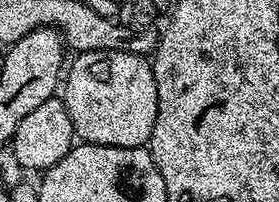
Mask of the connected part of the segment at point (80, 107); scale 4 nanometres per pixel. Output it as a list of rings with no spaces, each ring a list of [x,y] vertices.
[[[101,49],[77,54],[68,65],[64,77],[65,103],[72,119],[75,138],[87,145],[111,145],[112,147],[143,148],[152,135],[156,123],[156,79],[154,66],[141,53],[130,53],[127,49]]]

